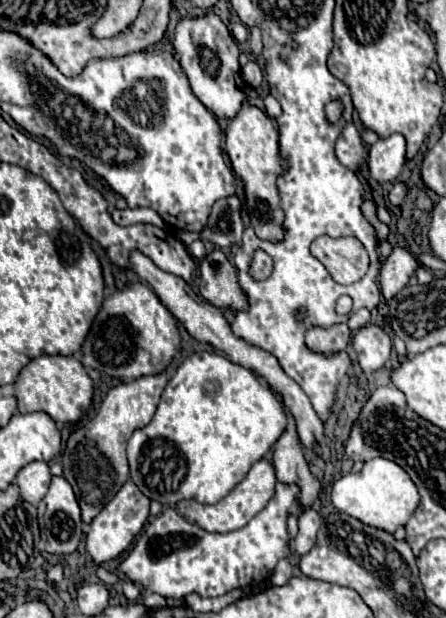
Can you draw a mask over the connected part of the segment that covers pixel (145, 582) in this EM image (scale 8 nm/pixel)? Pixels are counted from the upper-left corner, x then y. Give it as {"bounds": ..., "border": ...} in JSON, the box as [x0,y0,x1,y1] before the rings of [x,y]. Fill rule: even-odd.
{"bounds":[116,484,296,600],"border":[[[278,484],[274,498],[262,512],[258,512],[244,528],[226,534],[210,534],[200,526],[186,522],[174,508],[164,508],[146,524],[132,552],[118,564],[116,572],[144,590],[172,600],[184,600],[188,594],[222,596],[236,588],[260,584],[272,576],[282,558],[292,556],[286,542],[286,518],[296,494],[296,486]]]}

